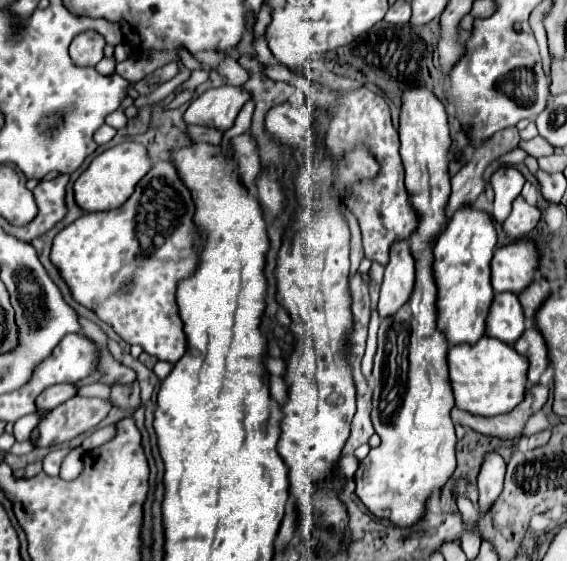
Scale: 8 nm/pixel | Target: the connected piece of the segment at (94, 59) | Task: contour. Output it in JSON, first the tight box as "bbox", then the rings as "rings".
{"bbox":[70,32,104,66],"rings":[[[82,32],[70,44],[70,58],[76,66],[96,66],[102,60],[104,38],[98,32]]]}

